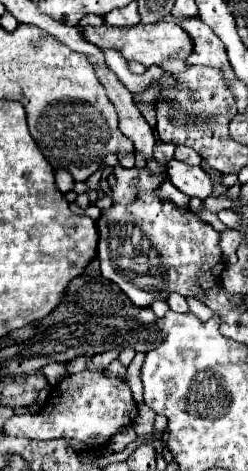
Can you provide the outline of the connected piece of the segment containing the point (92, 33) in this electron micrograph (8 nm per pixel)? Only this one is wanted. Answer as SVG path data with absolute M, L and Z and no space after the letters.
M155 22L155 24L139 24L139 26L125 26L125 28L111 28L107 24L103 26L85 26L83 28L85 40L101 46L101 48L115 48L117 52L121 52L127 60L137 60L145 66L153 66L153 64L161 64L167 58L179 58L179 60L187 60L193 52L193 38L189 38L189 34L185 34L185 30L179 24L173 22Z

